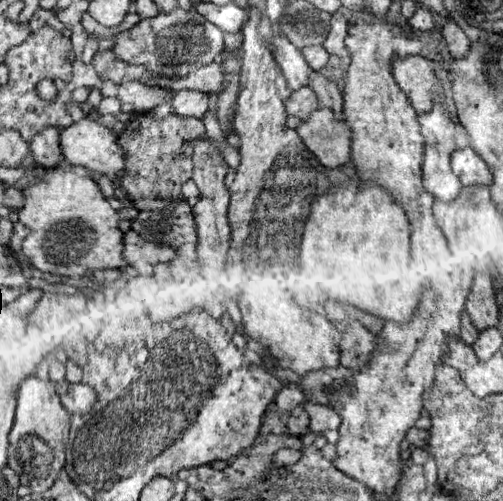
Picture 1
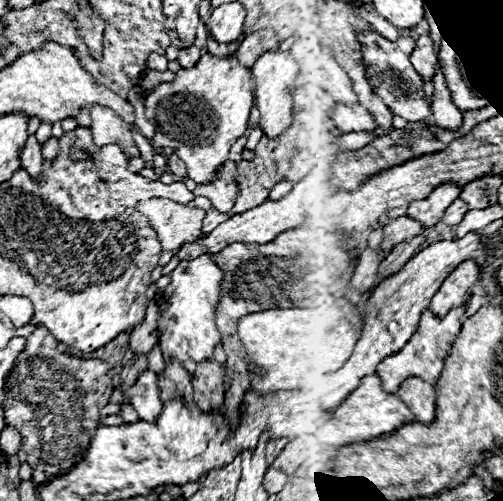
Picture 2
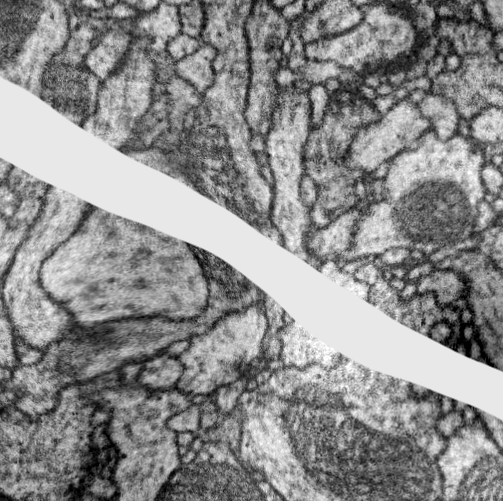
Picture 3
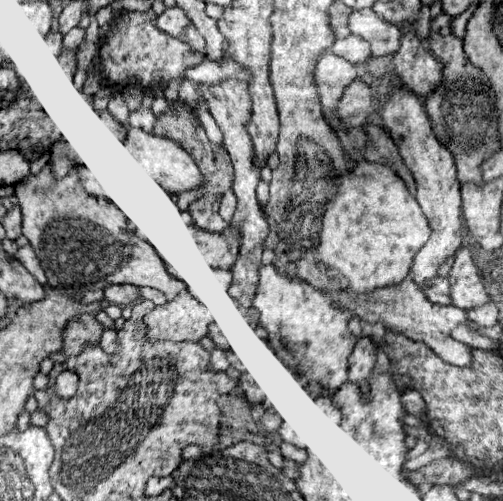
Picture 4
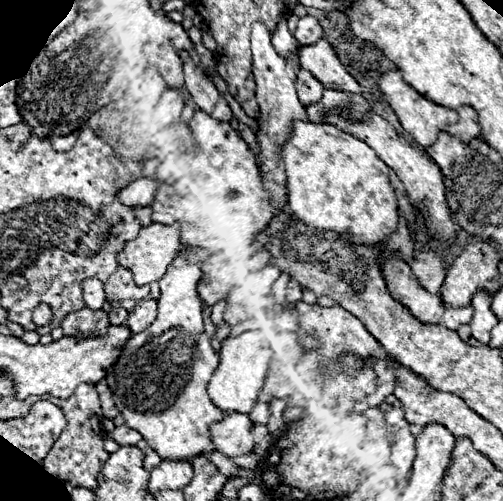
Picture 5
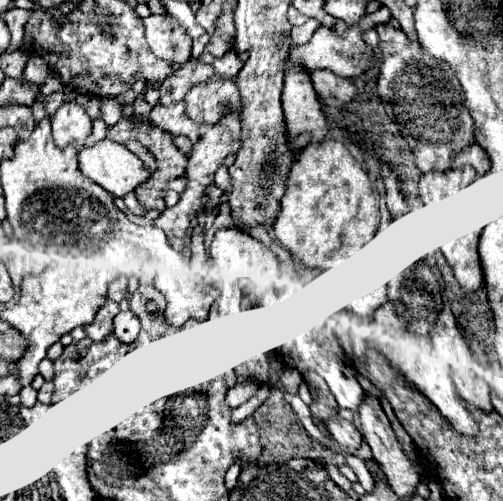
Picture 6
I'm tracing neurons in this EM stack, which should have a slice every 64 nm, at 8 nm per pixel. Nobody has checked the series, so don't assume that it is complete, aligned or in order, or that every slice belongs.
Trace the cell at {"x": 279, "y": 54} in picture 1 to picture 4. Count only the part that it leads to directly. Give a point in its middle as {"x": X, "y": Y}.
{"x": 333, "y": 76}

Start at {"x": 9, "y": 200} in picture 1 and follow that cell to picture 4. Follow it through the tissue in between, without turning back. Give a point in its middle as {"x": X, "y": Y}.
{"x": 12, "y": 225}

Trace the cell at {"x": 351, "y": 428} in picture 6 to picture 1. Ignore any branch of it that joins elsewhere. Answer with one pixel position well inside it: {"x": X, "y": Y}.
{"x": 324, "y": 419}

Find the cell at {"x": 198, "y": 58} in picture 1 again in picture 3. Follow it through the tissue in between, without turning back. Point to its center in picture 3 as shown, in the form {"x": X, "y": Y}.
{"x": 336, "y": 15}

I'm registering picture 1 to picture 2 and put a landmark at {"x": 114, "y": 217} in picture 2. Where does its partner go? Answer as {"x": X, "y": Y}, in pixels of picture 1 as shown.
{"x": 154, "y": 342}

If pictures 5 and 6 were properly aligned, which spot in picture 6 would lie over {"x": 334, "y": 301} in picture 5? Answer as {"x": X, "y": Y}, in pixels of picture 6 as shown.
{"x": 235, "y": 146}

